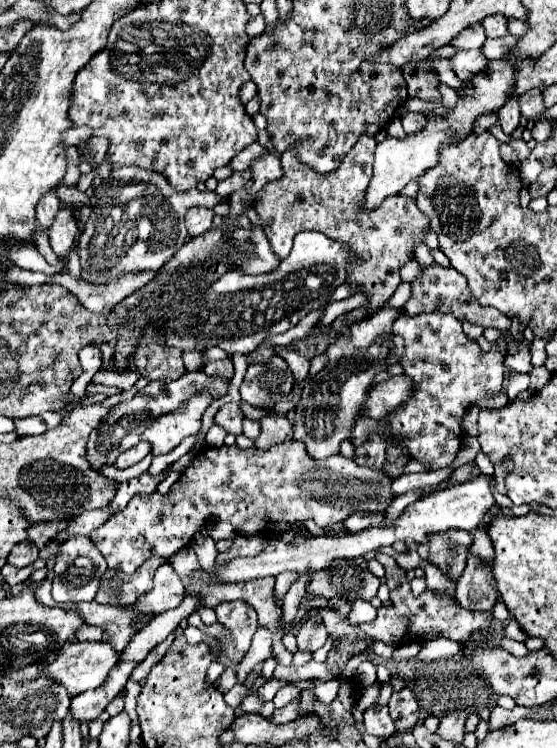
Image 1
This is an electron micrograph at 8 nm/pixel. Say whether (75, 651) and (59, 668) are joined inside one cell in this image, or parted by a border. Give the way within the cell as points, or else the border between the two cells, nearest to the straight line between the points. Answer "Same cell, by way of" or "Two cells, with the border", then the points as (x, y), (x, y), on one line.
Same cell, by way of (67, 655)

